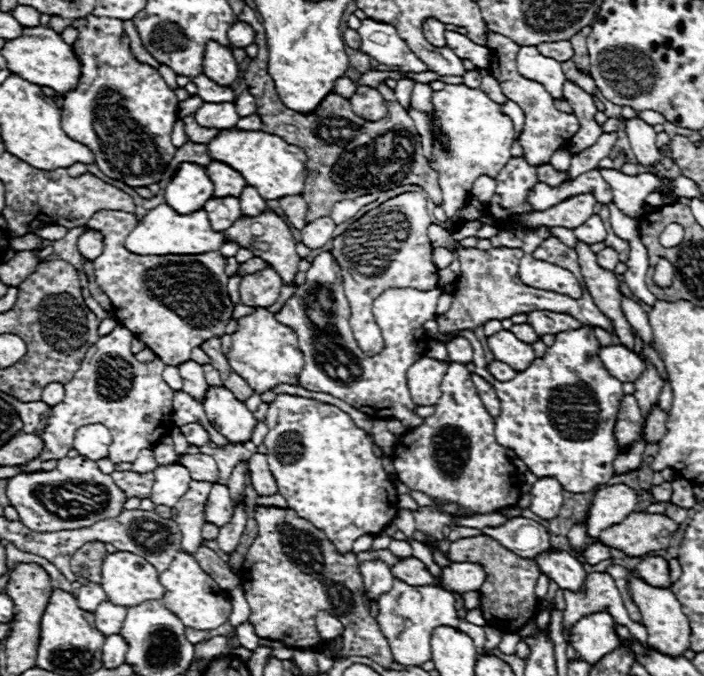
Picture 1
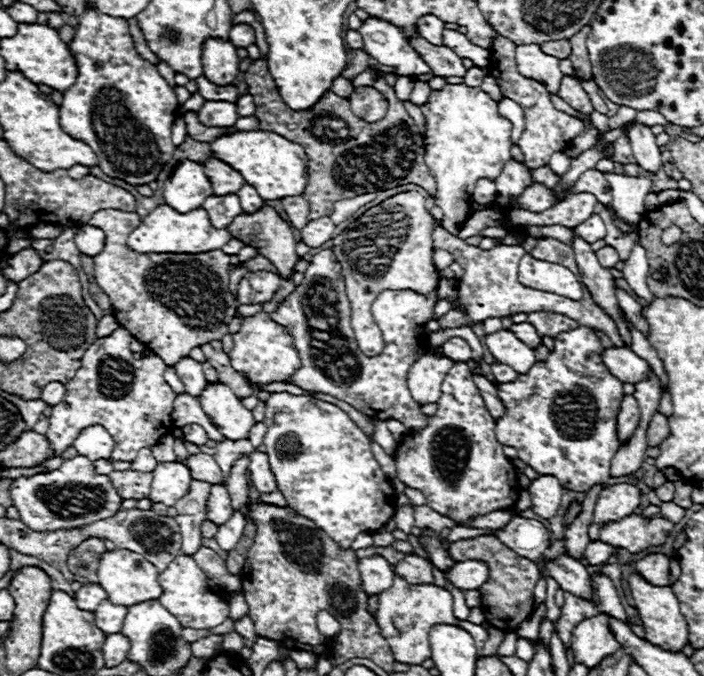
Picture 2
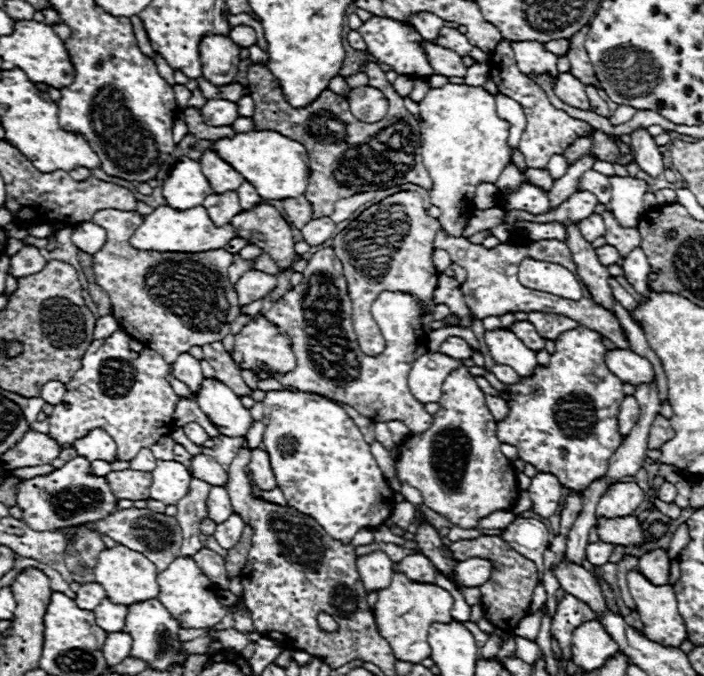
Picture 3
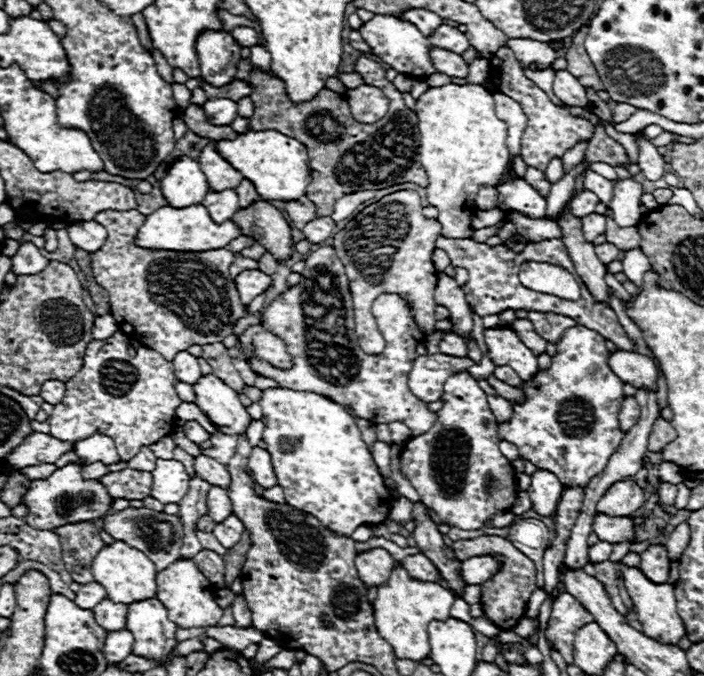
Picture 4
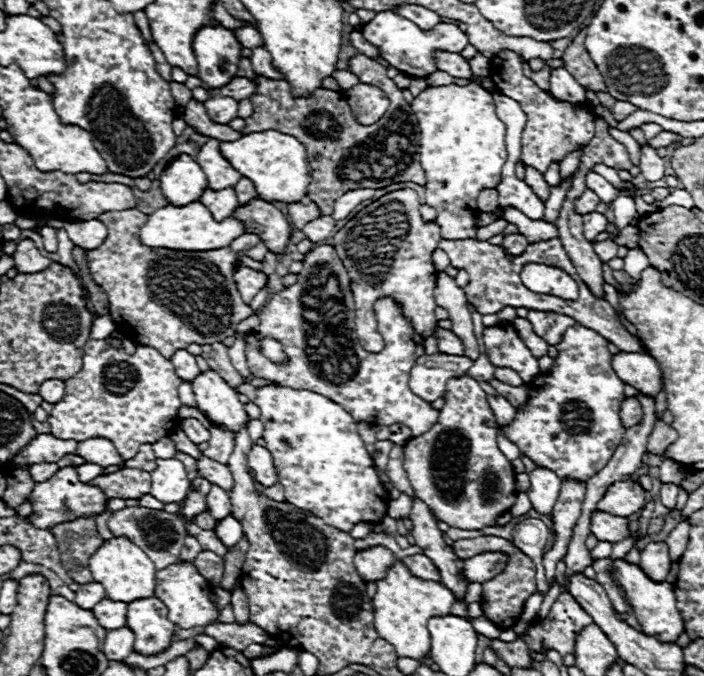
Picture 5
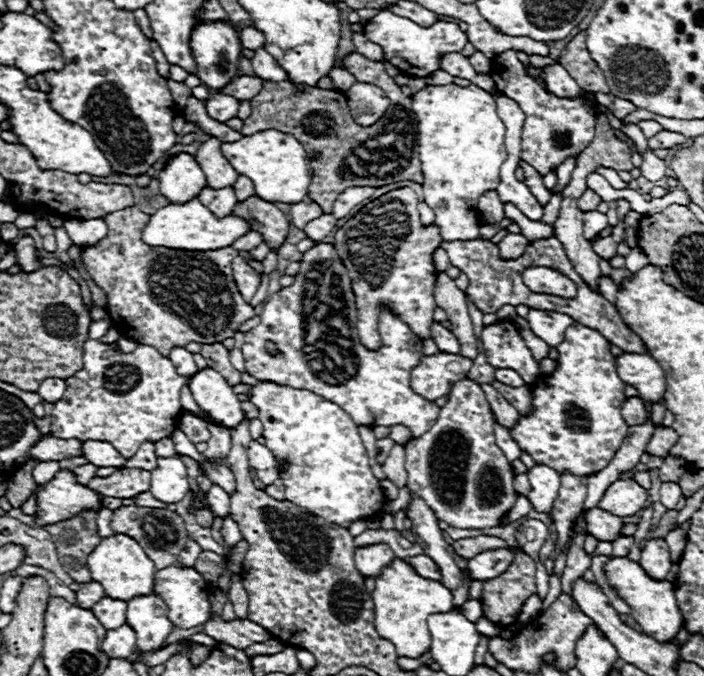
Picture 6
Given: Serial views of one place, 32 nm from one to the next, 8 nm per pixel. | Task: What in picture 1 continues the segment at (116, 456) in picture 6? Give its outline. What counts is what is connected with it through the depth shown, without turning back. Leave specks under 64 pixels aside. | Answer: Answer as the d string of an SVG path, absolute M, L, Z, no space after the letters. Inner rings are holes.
M90 424L86 428L80 428L78 436L74 438L74 448L78 450L78 454L90 460L108 458L110 444L112 444L112 436L108 428L104 428L102 424Z

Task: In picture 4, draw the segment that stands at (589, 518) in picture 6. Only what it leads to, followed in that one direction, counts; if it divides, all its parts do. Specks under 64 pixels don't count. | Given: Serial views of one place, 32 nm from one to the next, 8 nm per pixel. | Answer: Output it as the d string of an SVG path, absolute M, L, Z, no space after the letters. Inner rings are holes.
M596 514L592 532L602 540L610 544L618 542L636 542L634 534L634 524L630 518L618 518L618 516L606 516L606 514Z

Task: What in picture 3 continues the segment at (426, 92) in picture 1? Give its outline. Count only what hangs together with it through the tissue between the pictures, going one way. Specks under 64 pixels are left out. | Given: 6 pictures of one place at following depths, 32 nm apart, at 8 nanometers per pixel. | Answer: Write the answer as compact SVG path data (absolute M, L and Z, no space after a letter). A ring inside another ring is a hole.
M414 80L414 88L412 88L412 92L410 92L410 98L414 100L414 102L420 102L422 100L422 96L426 96L426 92L430 90L430 86L428 86L428 82L426 80Z

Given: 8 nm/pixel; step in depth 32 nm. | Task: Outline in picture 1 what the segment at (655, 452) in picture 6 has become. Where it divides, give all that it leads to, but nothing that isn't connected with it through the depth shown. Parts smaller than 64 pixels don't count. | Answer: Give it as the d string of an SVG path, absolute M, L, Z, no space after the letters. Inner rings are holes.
M658 406L654 412L650 412L646 422L646 440L648 444L658 444L666 436L666 412L662 412Z

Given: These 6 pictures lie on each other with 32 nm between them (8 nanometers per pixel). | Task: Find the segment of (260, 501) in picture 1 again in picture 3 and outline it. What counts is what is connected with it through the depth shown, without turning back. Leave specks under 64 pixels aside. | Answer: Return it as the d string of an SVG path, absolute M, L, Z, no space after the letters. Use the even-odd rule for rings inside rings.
M278 486L271 491L264 491L261 498L281 506L287 505L286 499Z

